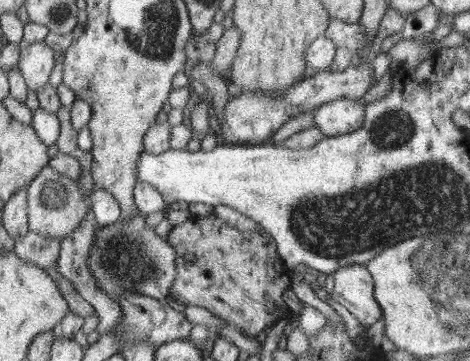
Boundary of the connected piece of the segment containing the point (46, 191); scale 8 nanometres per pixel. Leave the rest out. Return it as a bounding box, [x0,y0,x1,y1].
[26,164,91,241]

